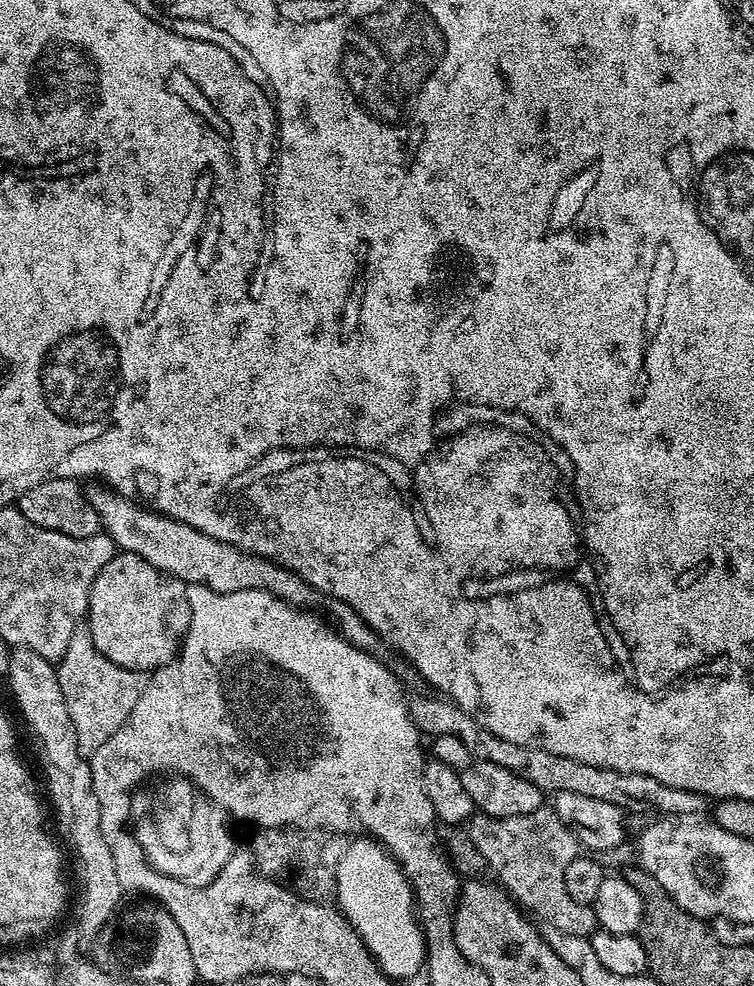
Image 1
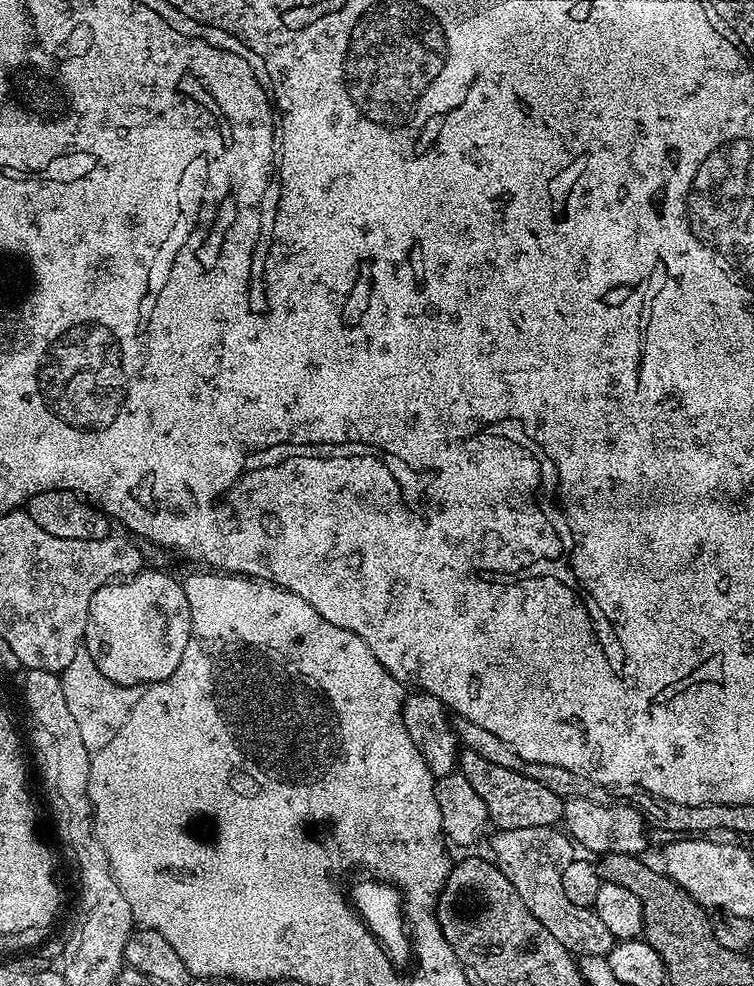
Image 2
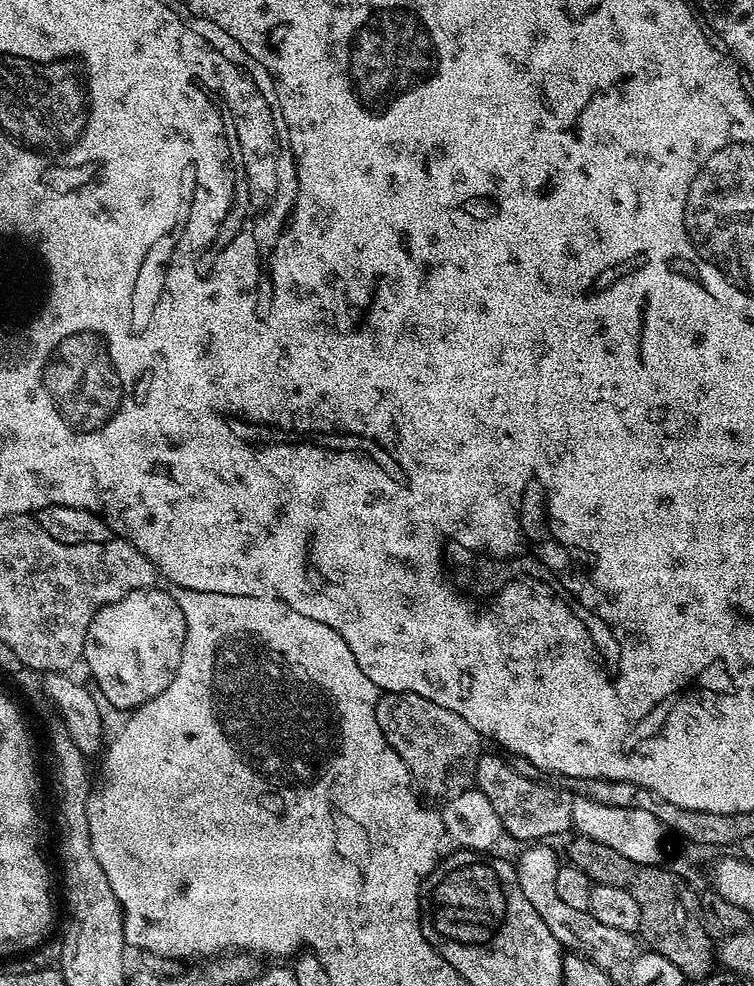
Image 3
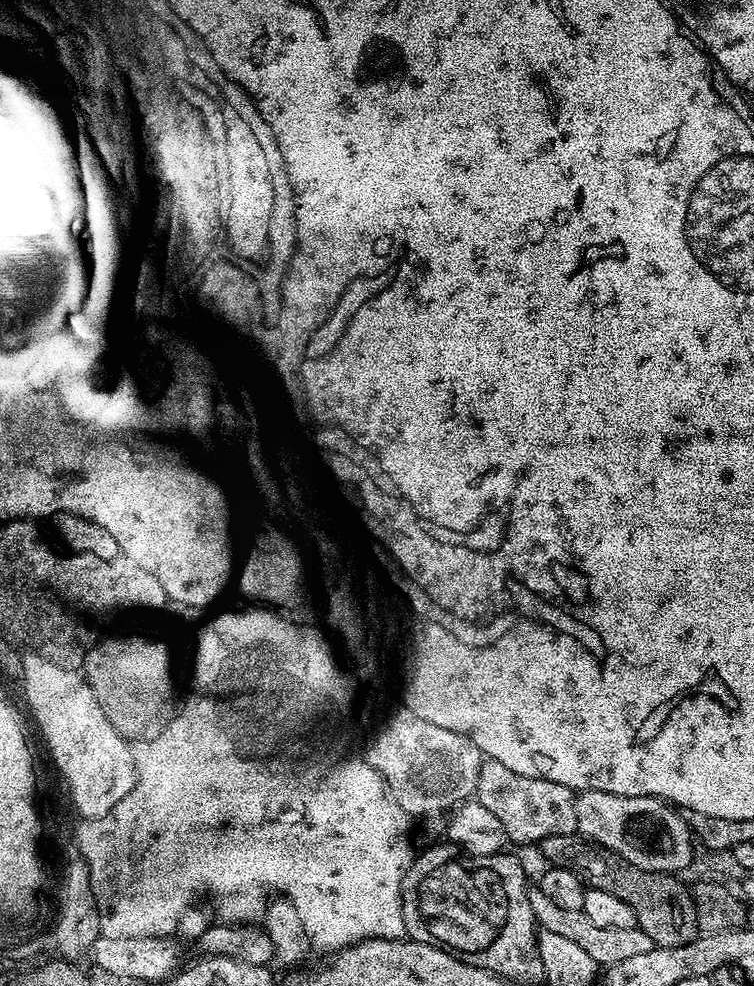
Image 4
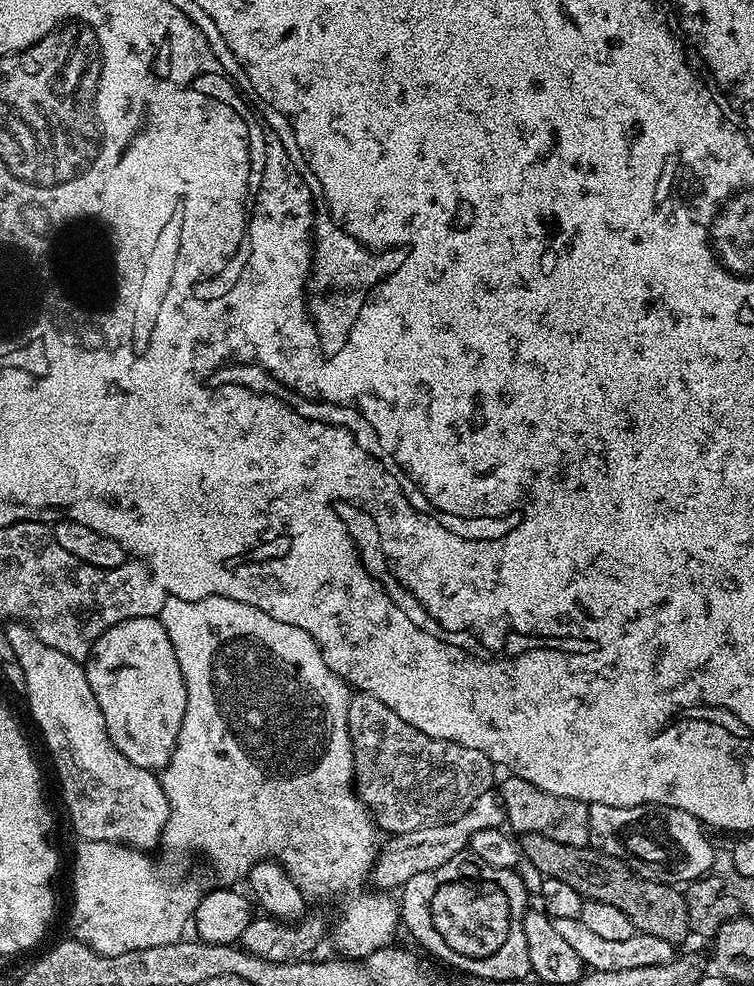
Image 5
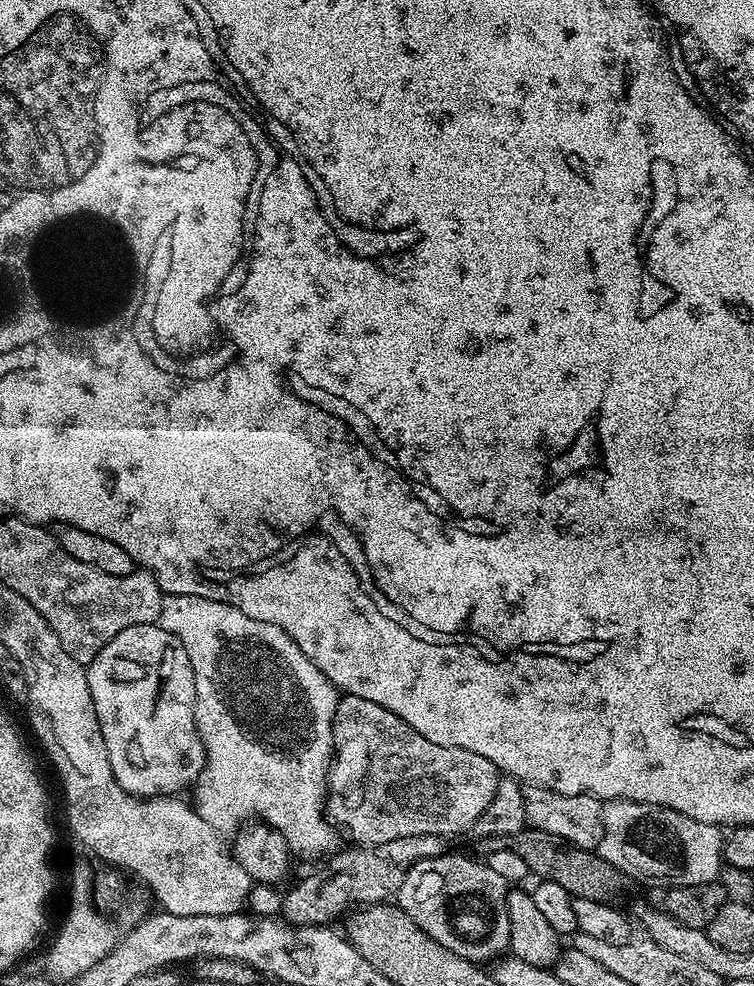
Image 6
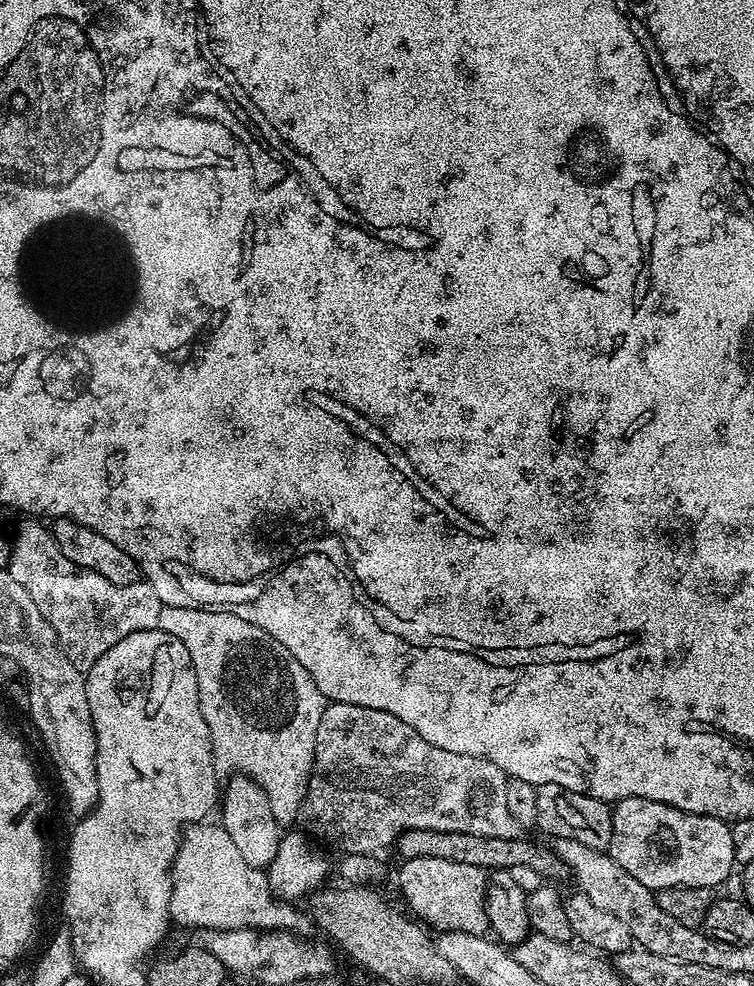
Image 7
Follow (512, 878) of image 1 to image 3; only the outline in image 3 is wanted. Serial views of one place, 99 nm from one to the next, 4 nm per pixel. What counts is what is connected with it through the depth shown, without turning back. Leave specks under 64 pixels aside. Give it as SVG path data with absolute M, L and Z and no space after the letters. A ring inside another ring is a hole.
M536 842L521 854L520 860L515 861L518 882L522 886L522 894L538 910L538 918L550 926L550 934L569 953L586 956L593 960L598 967L605 970L613 970L619 964L627 965L629 961L637 955L636 948L637 937L626 930L610 930L610 926L602 926L598 918L594 918L591 912L582 910L570 910L562 898L558 898L558 889L556 889L555 880L558 879L558 870L560 869L561 857L556 857L556 852L544 842Z

